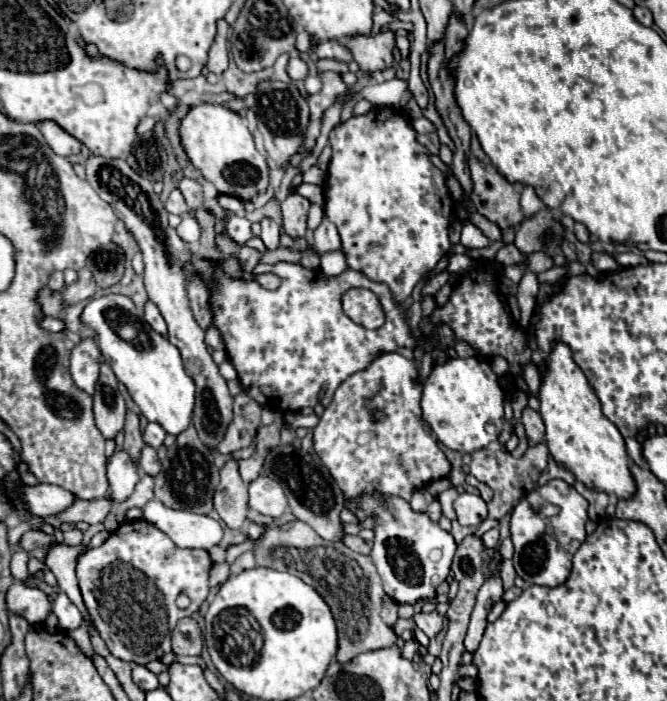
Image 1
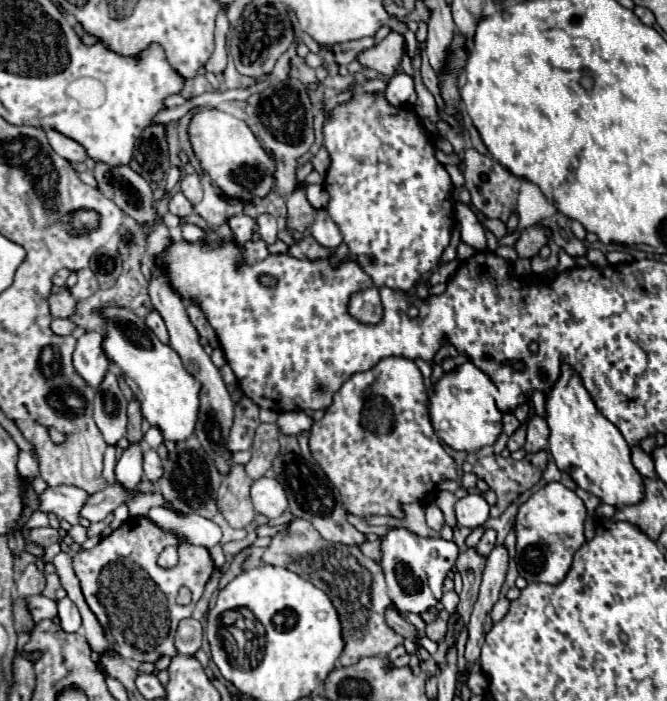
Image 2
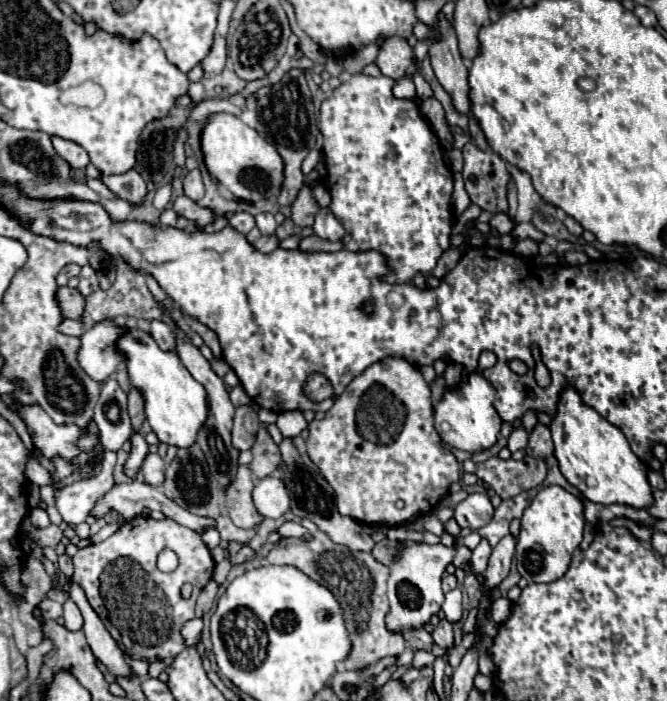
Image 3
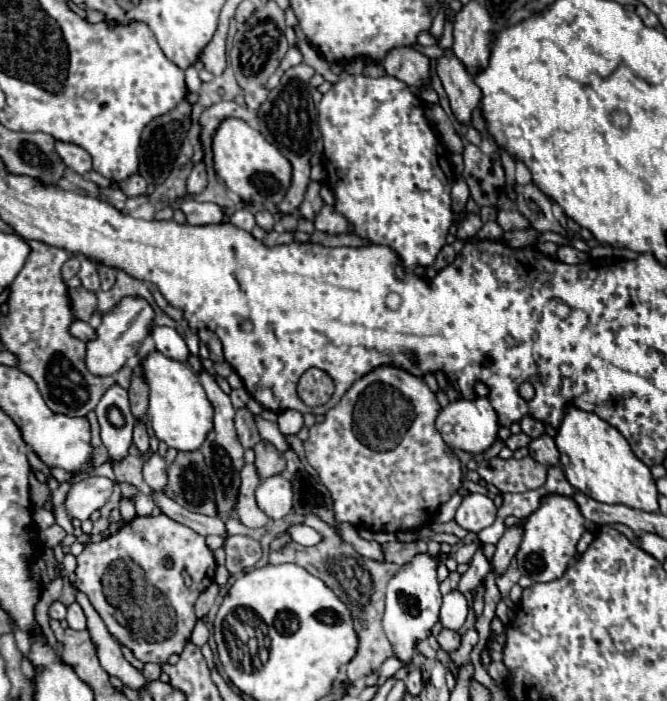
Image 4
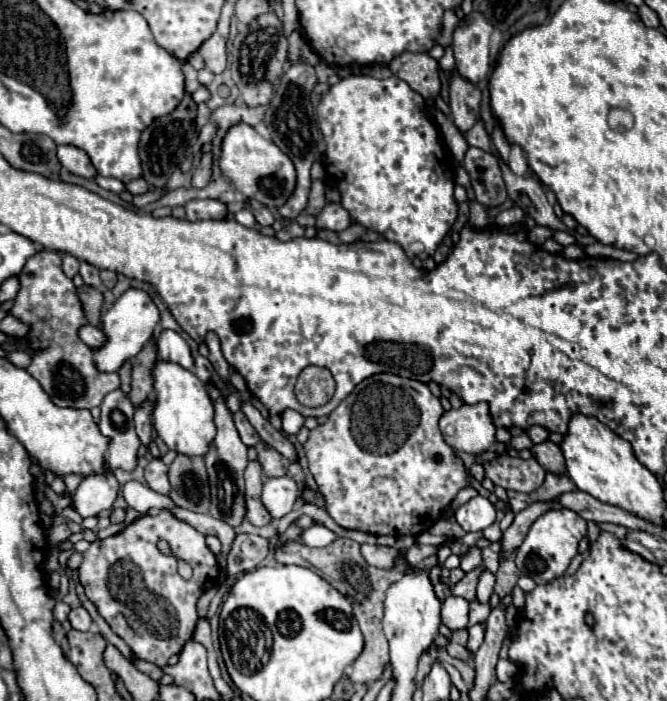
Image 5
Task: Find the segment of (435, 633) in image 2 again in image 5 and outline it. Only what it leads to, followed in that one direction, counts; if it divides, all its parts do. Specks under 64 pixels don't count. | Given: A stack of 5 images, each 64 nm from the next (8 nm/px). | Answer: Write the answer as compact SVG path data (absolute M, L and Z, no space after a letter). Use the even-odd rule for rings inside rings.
M456 630L448 636L448 644L446 644L446 652L454 658L466 660L468 658L468 650L466 650L466 638L468 638L468 630Z

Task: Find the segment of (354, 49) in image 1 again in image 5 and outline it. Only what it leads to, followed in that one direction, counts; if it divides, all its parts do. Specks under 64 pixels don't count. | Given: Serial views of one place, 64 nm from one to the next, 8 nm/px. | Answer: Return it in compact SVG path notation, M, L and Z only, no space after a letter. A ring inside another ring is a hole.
M402 52L390 64L390 72L410 84L424 98L434 98L438 90L438 62L428 54Z

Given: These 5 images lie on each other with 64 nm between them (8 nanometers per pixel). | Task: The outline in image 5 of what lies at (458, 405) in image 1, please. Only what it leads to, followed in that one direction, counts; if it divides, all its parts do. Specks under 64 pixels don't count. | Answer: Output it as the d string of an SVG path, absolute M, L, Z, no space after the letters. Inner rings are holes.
M462 404L460 408L446 410L440 418L440 430L448 446L452 446L456 452L468 452L468 454L482 454L494 444L494 422L488 404Z

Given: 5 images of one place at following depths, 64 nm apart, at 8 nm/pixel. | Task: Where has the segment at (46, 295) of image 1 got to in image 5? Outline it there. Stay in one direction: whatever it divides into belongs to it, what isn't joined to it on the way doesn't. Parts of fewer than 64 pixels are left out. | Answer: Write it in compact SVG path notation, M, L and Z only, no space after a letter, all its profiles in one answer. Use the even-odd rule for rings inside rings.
M82 286L76 290L80 302L82 302L82 308L84 308L84 314L86 314L86 320L90 324L98 324L100 320L100 310L102 310L102 292L96 290L96 288L90 288L90 286Z

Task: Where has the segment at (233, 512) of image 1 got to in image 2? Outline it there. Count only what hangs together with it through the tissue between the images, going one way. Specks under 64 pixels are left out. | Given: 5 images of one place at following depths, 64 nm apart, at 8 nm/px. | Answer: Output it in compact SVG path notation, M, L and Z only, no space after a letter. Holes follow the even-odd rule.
M232 464L228 476L222 478L216 506L232 528L246 528L254 518L254 508L248 494L250 484L252 480L240 464Z

